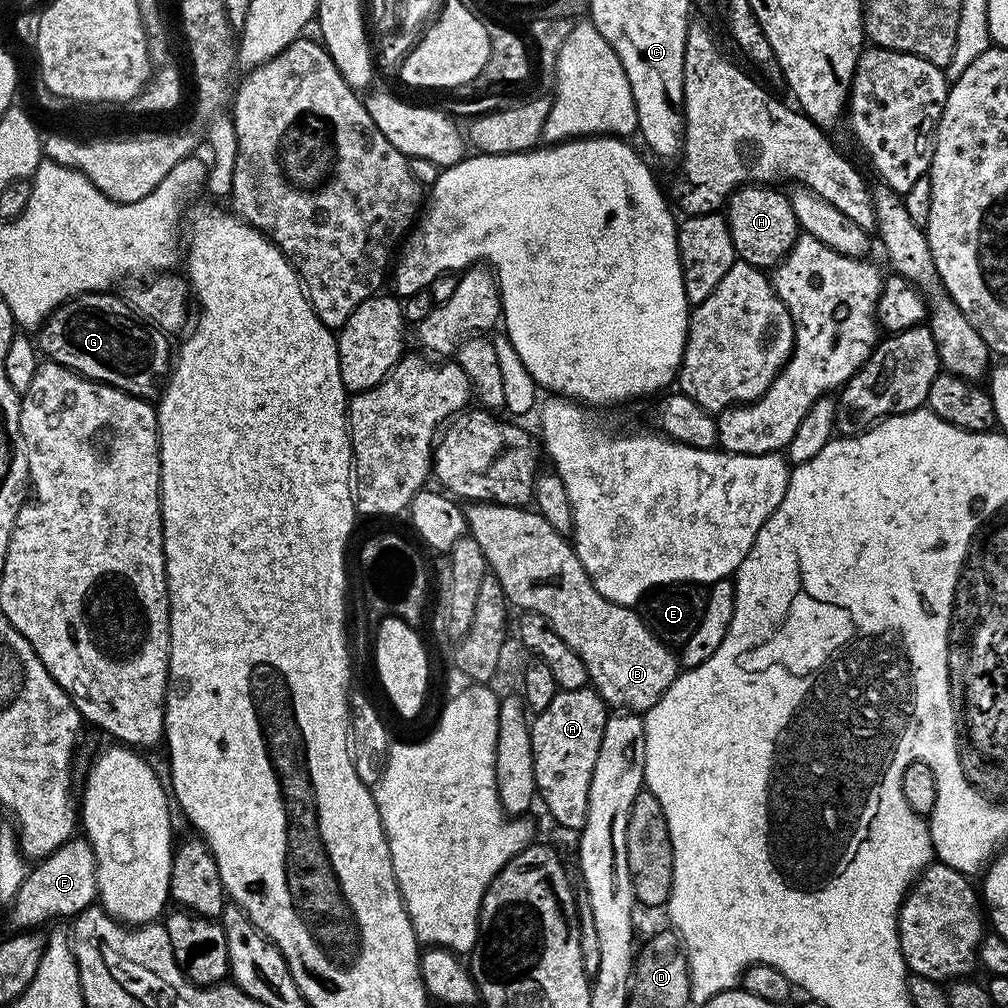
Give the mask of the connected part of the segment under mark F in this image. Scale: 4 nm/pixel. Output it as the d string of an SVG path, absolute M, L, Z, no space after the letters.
M87 839L67 840L37 864L40 865L37 868L35 865L29 871L26 882L22 882L22 887L18 890L18 894L10 906L13 929L36 930L44 926L40 924L54 919L55 916L75 918L97 903L96 859Z

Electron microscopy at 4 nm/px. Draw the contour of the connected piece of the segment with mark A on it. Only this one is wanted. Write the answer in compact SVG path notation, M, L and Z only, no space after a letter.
M589 686L556 693L546 710L535 713L531 721L534 778L539 799L548 812L564 828L579 828L586 822L586 806L590 802L590 778L594 778L594 762L602 746L602 734L610 709L604 699Z

